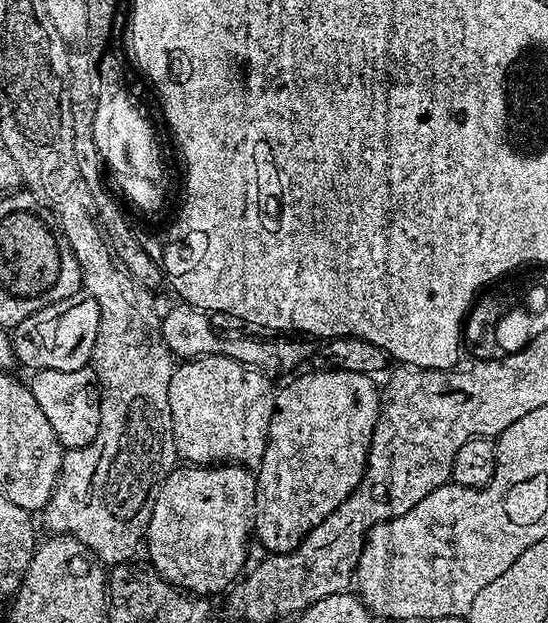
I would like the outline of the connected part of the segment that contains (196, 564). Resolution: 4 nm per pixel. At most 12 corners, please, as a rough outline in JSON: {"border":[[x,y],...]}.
{"border":[[178,465],[151,512],[152,569],[191,594],[242,577],[250,467]]}

